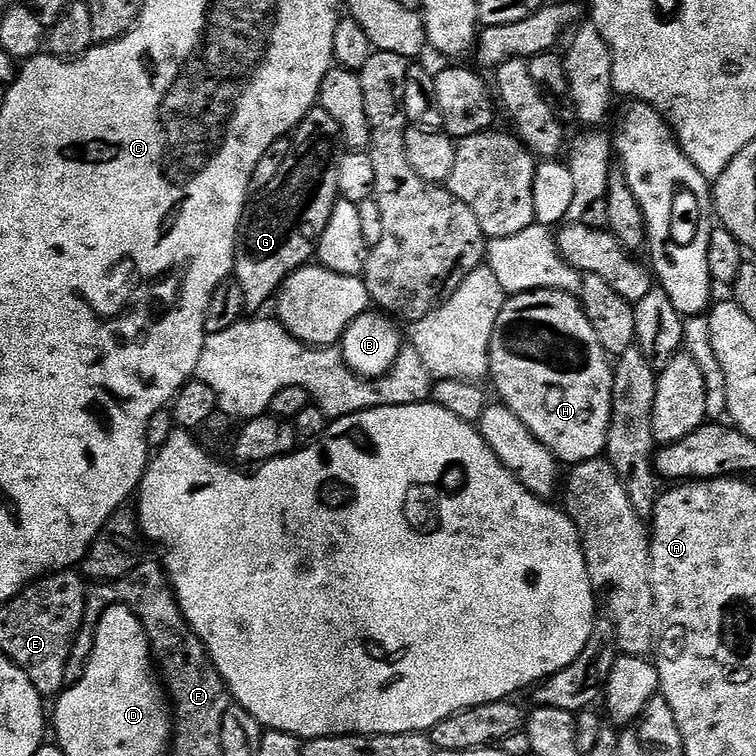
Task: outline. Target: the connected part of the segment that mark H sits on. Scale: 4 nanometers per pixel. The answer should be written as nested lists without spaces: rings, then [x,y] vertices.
[[[538,289],[536,292],[518,293],[505,299],[502,314],[498,314],[498,322],[494,326],[494,334],[490,338],[488,351],[488,371],[491,383],[496,383],[496,392],[504,407],[509,408],[517,418],[524,423],[542,442],[561,465],[571,466],[581,464],[587,460],[594,460],[605,455],[608,446],[608,427],[612,417],[612,369],[613,361],[608,352],[598,342],[598,334],[594,334],[594,326],[590,326],[590,318],[586,318],[584,309],[581,308],[579,299],[567,292],[557,292],[554,289]]]

